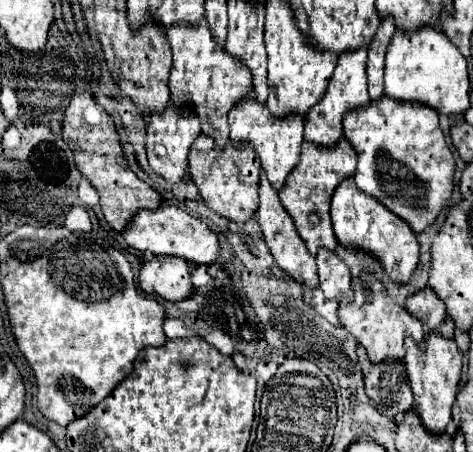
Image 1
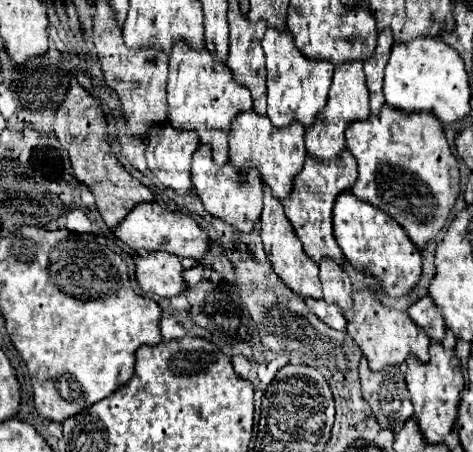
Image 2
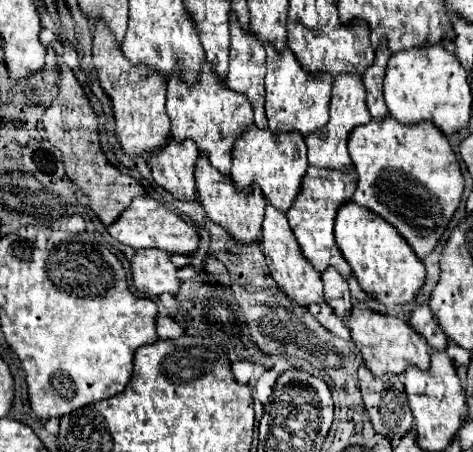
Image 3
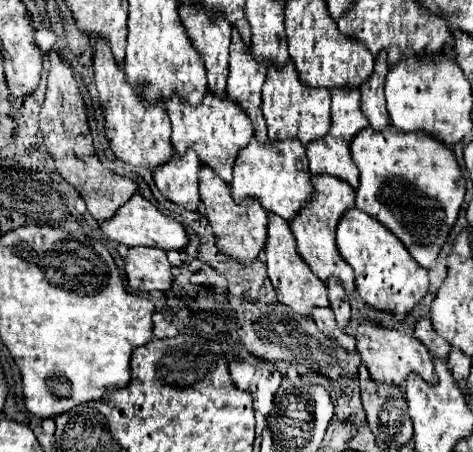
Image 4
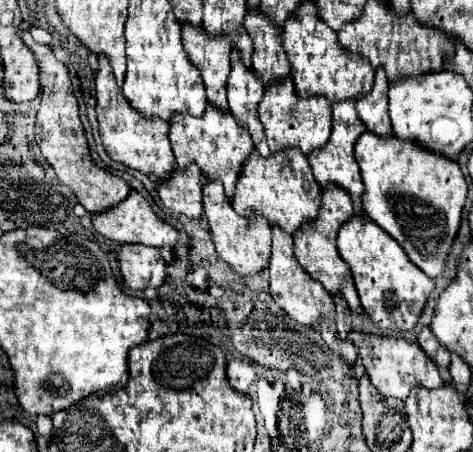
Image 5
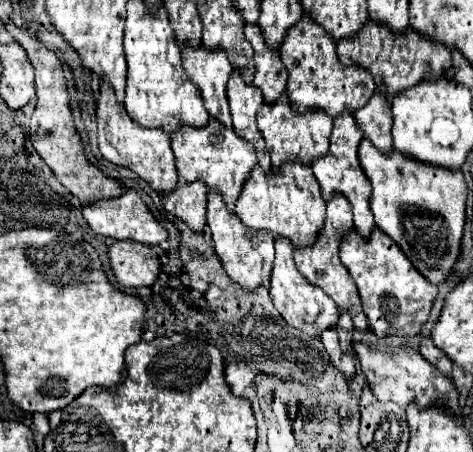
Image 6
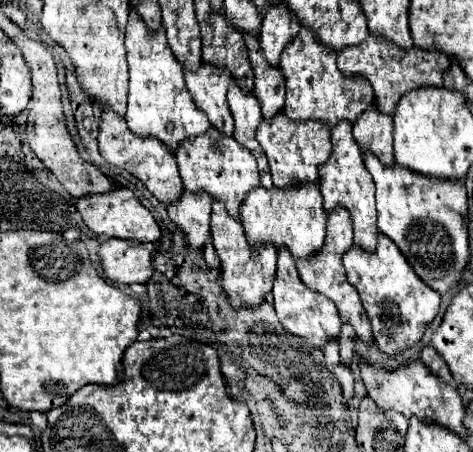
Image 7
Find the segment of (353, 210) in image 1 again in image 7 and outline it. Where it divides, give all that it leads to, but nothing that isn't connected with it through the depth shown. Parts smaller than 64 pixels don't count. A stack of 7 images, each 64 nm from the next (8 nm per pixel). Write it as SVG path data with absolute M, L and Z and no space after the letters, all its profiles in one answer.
M378 234L376 252L364 252L356 244L344 254L344 268L350 284L356 286L362 306L370 318L374 340L386 354L396 354L398 350L422 340L426 326L434 320L440 308L440 294L432 288L420 284L420 278L408 268L408 260L400 256L400 250L388 236Z

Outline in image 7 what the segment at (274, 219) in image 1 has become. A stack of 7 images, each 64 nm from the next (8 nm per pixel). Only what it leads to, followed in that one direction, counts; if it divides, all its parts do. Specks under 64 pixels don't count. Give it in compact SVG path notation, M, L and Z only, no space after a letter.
M278 248L278 270L276 270L276 278L274 278L272 296L274 296L274 308L278 314L278 320L284 326L284 330L290 334L304 336L310 346L324 348L324 344L330 338L336 338L340 334L342 320L338 316L336 304L332 304L332 300L328 300L326 296L320 296L320 292L312 292L300 280L300 274L294 266L294 258L288 252L288 248Z

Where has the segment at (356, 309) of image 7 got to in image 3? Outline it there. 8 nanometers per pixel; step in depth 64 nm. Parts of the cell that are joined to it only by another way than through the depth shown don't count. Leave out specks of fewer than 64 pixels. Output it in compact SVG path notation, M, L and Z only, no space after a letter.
M310 164L304 174L296 202L292 202L292 208L286 212L290 228L294 230L294 236L302 248L302 254L312 262L312 266L318 272L324 272L328 266L338 268L338 272L344 278L348 278L352 272L348 262L344 260L340 248L334 242L334 218L336 218L336 210L340 208L340 204L344 204L352 198L354 188L356 188L354 166L344 168L344 172L332 172L332 170L316 168Z

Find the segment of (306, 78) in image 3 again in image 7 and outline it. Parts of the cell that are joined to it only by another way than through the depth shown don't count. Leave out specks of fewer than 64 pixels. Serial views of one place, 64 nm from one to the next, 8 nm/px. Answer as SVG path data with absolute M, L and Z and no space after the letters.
M280 110L272 120L260 122L260 128L256 130L256 138L262 144L274 186L290 186L298 182L316 182L318 180L318 166L324 164L330 156L330 128L324 128L324 124L316 120L288 120L284 110Z

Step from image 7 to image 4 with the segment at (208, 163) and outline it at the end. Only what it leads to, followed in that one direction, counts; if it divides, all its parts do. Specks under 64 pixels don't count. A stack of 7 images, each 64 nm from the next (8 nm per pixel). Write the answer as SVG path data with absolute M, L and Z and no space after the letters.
M208 90L204 94L204 100L200 102L200 106L196 106L196 108L192 108L192 104L182 104L180 94L174 92L174 96L168 98L168 102L166 102L166 112L172 120L174 150L178 154L184 154L186 148L194 148L200 162L214 168L214 172L224 182L230 184L232 182L232 166L238 156L238 150L244 148L254 134L252 120L248 114L244 114L244 108L240 108L240 104L236 104L236 100L228 100L228 96L220 98L220 96L212 94L212 90Z

